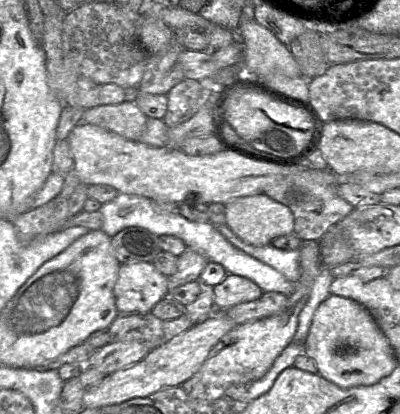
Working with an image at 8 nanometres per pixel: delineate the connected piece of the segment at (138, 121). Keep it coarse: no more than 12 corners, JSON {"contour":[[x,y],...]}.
{"contour":[[134,99],[84,109],[80,123],[139,141],[147,116]]}

